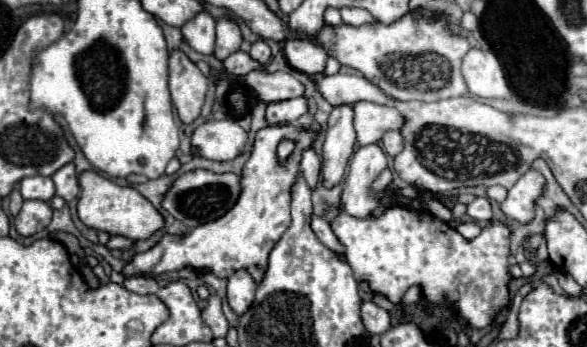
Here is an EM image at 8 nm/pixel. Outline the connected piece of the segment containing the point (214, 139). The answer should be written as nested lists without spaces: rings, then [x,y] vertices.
[[[231,118],[209,120],[191,136],[191,146],[199,156],[209,160],[233,160],[243,152],[245,142],[247,132]]]

